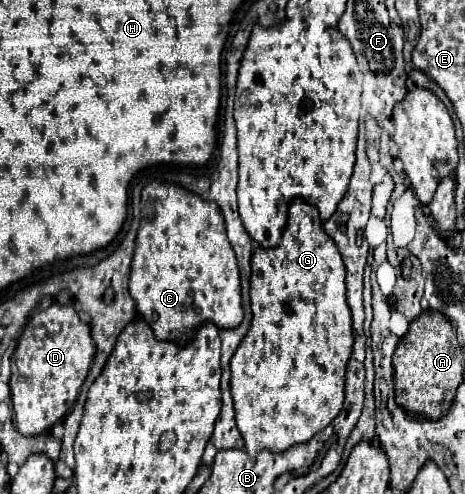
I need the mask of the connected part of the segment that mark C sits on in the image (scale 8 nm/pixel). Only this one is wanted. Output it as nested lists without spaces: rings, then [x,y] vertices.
[[[153,181],[141,193],[141,215],[143,217],[131,263],[129,293],[139,315],[147,321],[147,325],[151,325],[155,337],[185,345],[185,341],[195,337],[195,329],[207,321],[219,329],[239,327],[243,321],[239,269],[231,243],[225,235],[225,221],[219,213],[219,207],[213,201],[203,201],[197,193],[191,193],[181,185]]]

